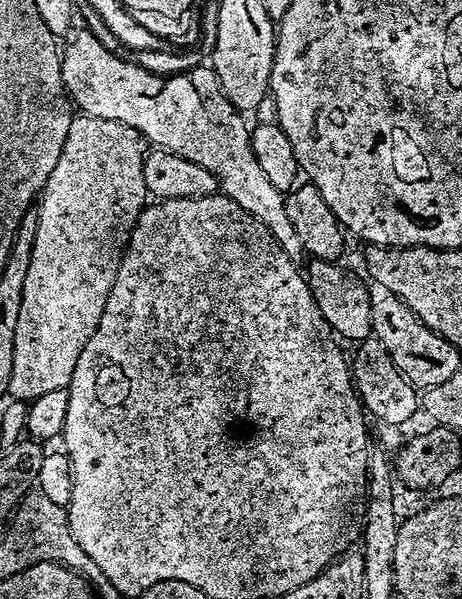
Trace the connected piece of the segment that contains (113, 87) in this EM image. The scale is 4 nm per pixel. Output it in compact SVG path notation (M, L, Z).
M76 27L63 42L60 70L64 91L81 114L126 123L126 127L134 127L134 131L141 133L145 142L151 143L155 148L165 149L174 155L182 155L182 159L190 159L190 163L198 163L198 167L206 167L206 171L210 171L210 175L216 177L219 192L234 199L238 207L242 207L242 211L250 211L254 219L263 223L270 231L270 235L274 235L282 251L286 251L288 258L297 267L305 264L306 254L302 247L302 239L298 235L298 230L290 224L290 218L284 210L285 194L279 193L270 184L270 179L266 179L258 159L254 159L249 122L244 122L240 118L243 117L241 110L235 109L230 99L226 99L220 81L212 68L197 67L186 73L171 75L151 73L135 65L131 59L125 59L121 54L106 51L106 47L98 43L96 36L87 27Z

